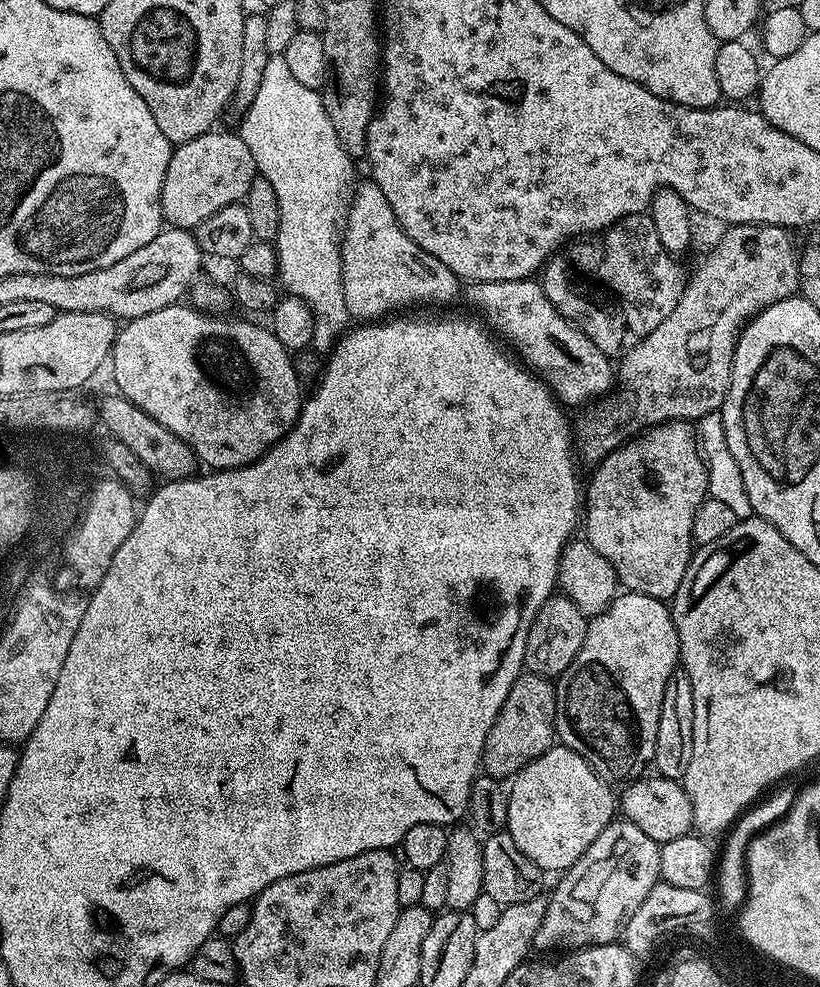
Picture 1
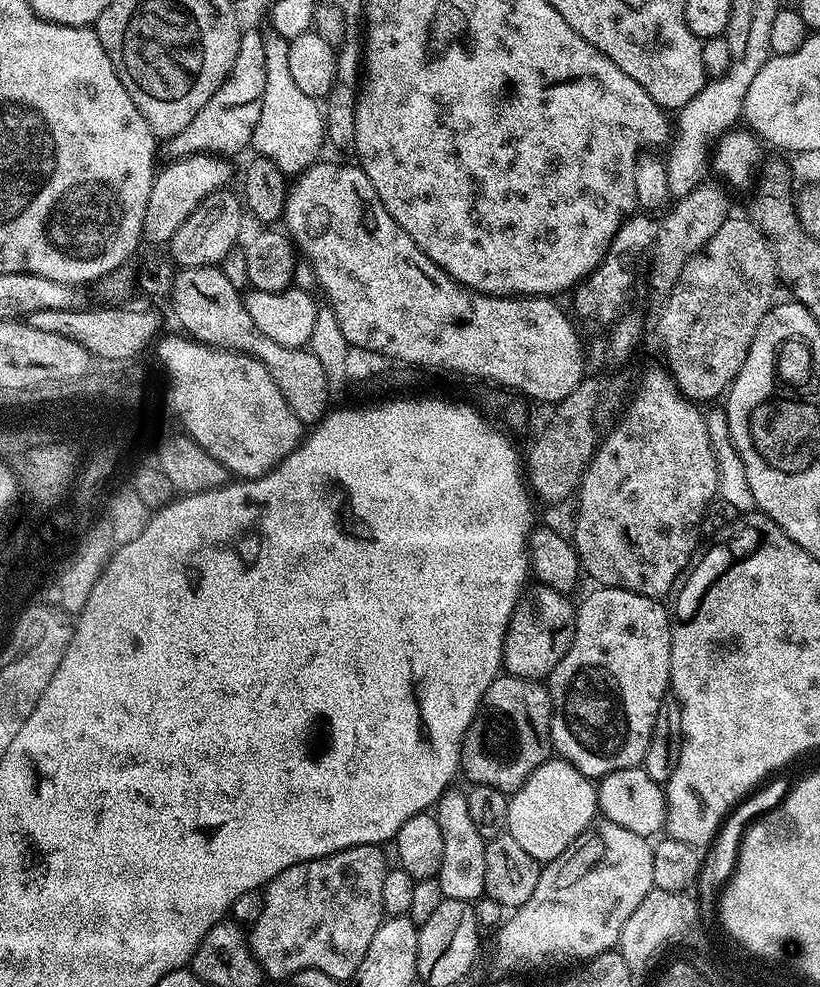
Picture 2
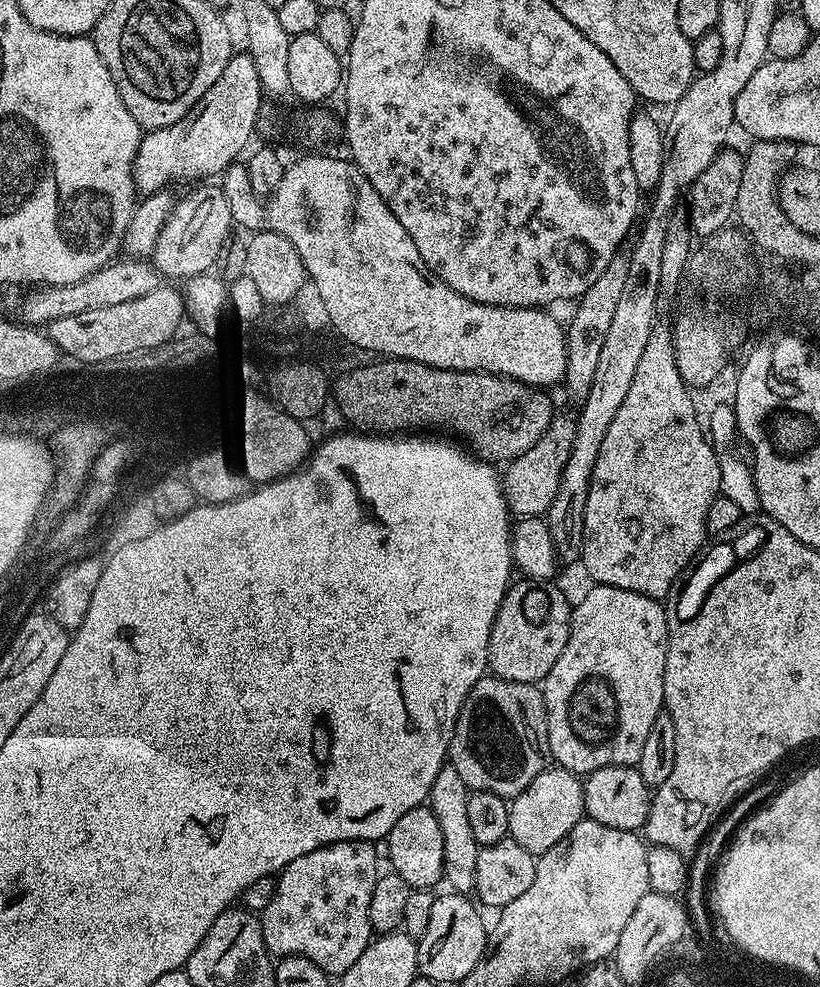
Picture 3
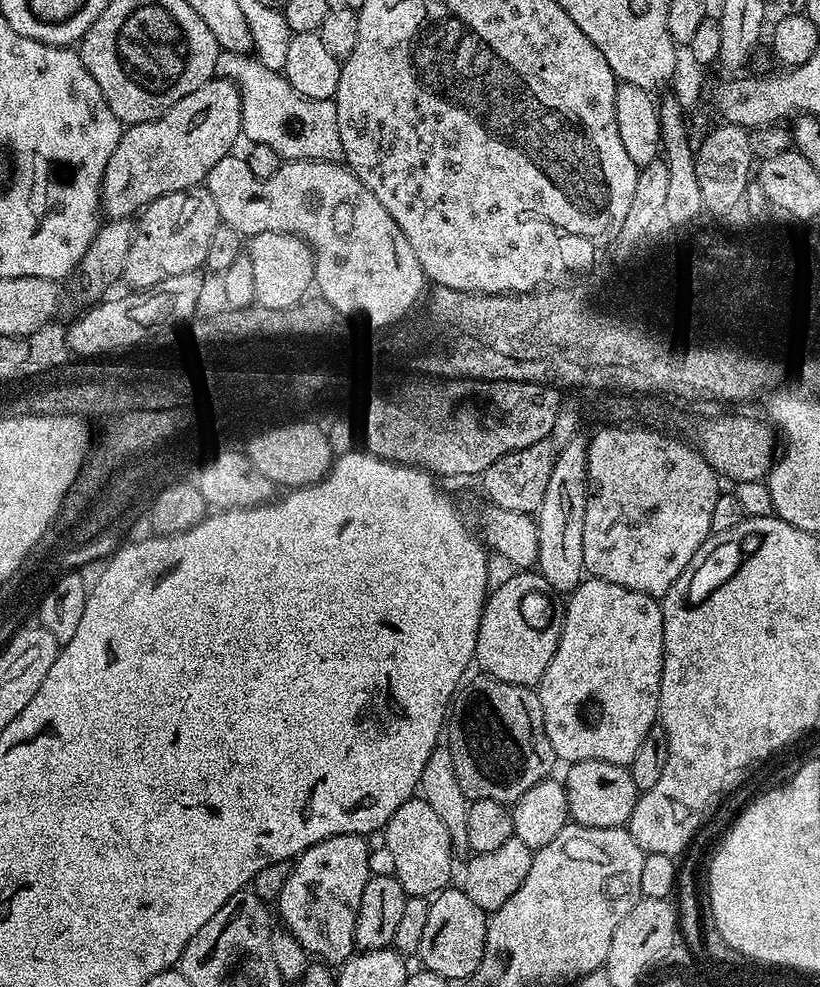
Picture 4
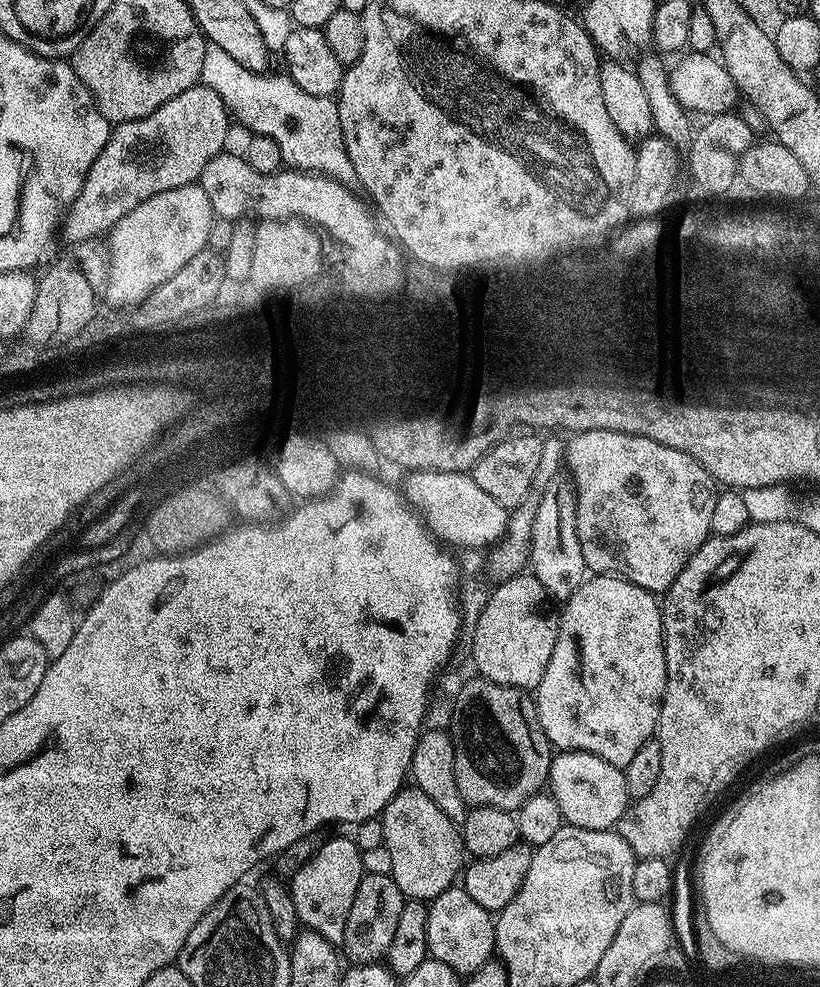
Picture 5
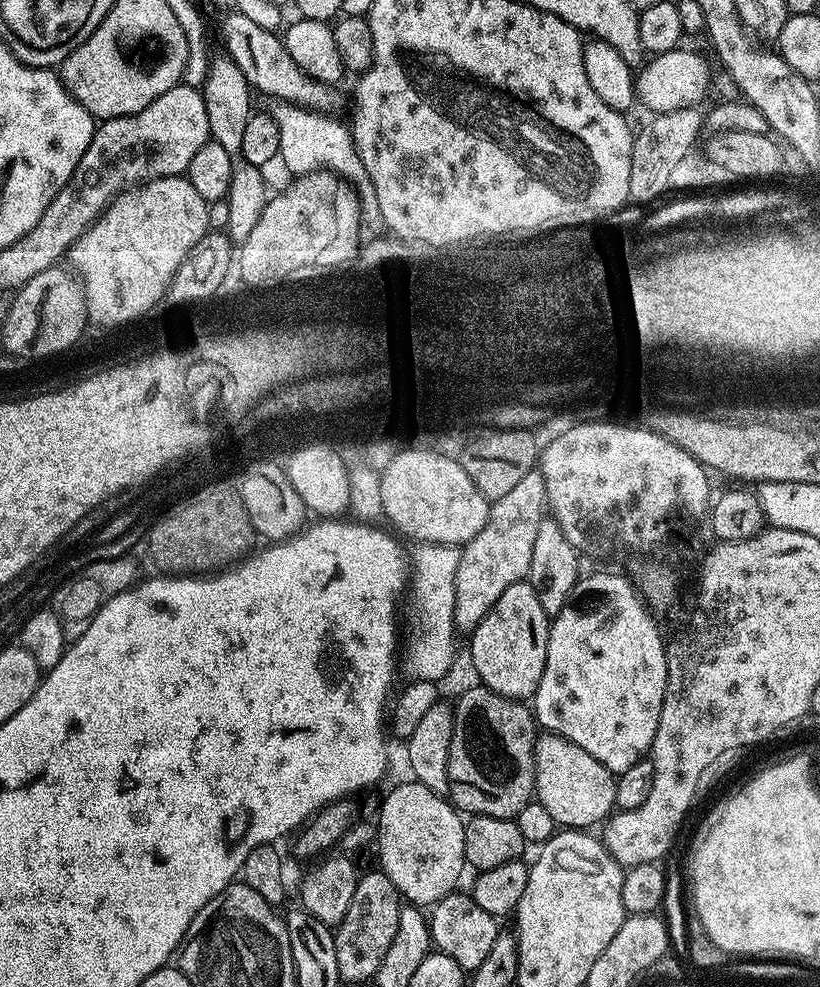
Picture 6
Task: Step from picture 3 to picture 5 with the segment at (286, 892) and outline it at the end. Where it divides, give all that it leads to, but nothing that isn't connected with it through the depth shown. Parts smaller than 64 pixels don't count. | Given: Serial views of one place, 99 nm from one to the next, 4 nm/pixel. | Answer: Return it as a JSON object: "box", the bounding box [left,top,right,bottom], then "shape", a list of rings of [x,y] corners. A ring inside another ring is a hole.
{"box":[290,836,366,946],"shape":[[[344,836],[325,839],[316,853],[290,878],[290,891],[294,898],[294,910],[298,910],[301,925],[326,938],[331,944],[340,946],[346,934],[346,917],[350,906],[354,906],[354,894],[358,894],[358,882],[362,882],[366,871],[360,848]]]}

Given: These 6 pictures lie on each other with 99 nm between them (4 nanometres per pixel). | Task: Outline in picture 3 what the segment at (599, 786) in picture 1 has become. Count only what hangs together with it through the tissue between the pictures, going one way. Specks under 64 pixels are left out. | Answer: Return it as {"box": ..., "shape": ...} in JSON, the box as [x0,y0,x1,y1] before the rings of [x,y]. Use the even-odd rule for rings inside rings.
{"box":[508,766,585,854],"shape":[[[549,766],[526,786],[511,801],[508,813],[511,839],[517,840],[527,852],[539,854],[549,852],[558,842],[562,842],[574,830],[574,826],[585,815],[584,785],[575,772],[567,772],[559,766]]]}

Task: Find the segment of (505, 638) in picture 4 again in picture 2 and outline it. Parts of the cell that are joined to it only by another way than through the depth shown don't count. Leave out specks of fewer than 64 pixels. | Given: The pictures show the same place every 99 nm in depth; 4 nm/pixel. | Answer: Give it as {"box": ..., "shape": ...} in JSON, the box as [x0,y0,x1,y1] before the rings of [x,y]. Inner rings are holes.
{"box":[504,586,576,681],"shape":[[[543,586],[529,587],[516,603],[508,637],[504,640],[504,668],[509,676],[543,681],[570,650],[576,629],[576,608],[563,592]]]}

